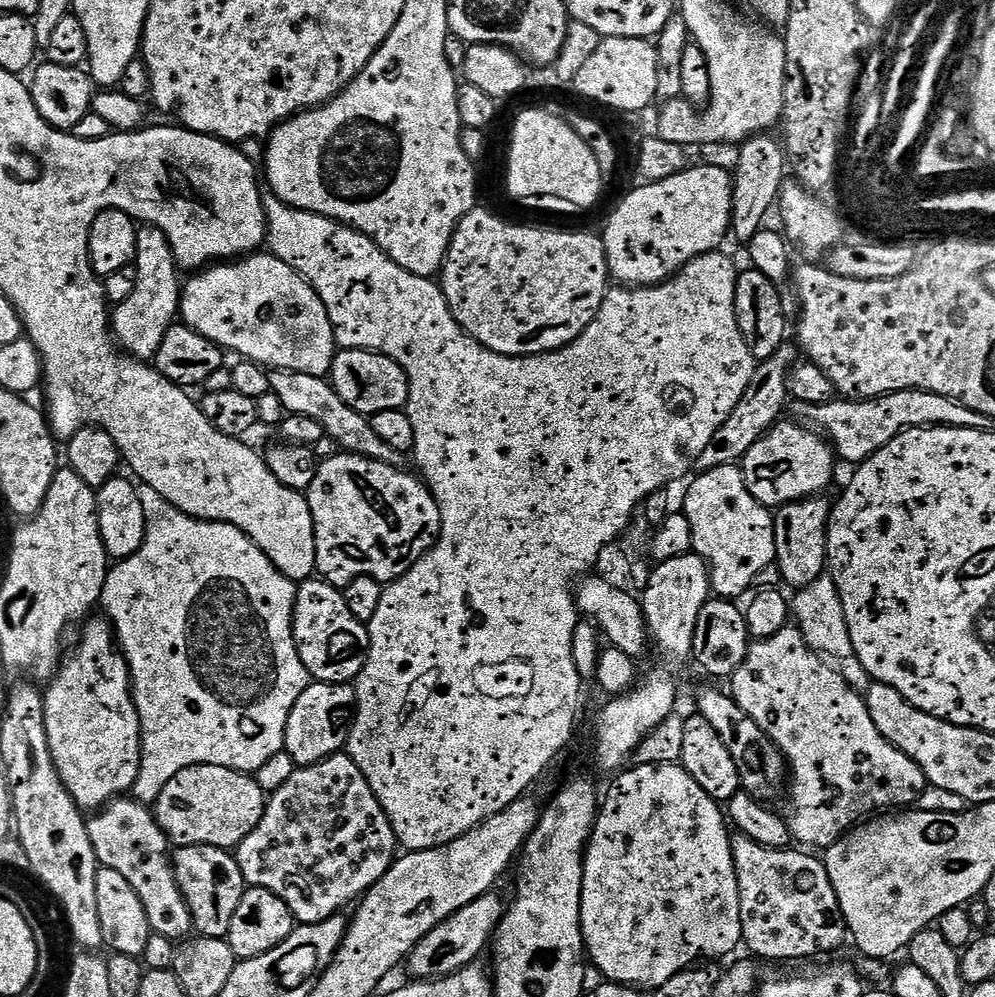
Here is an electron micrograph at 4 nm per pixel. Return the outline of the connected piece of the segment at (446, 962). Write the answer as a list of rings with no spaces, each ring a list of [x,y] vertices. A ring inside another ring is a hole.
[[[491,892],[480,896],[474,902],[462,907],[452,916],[441,920],[434,930],[421,937],[412,947],[408,955],[410,970],[417,979],[429,979],[442,977],[459,972],[469,966],[484,948],[487,940],[495,933],[497,924],[506,911],[504,901]]]

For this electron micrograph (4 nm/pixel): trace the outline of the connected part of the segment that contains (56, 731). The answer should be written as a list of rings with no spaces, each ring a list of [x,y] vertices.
[[[101,618],[93,624],[85,623],[84,641],[80,644],[80,649],[72,657],[65,659],[59,665],[58,671],[51,677],[48,690],[43,693],[44,701],[44,724],[46,734],[48,735],[49,748],[53,754],[53,760],[56,763],[60,776],[64,780],[70,794],[76,800],[77,806],[81,810],[99,809],[101,806],[117,799],[132,783],[140,780],[140,715],[136,709],[136,704],[132,701],[132,677],[128,670],[128,662],[124,657],[123,651],[118,647],[118,641],[114,635],[114,629],[107,619]]]

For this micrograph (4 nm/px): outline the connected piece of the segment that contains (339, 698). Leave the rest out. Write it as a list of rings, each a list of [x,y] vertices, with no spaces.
[[[319,682],[309,683],[306,690],[294,702],[290,714],[286,718],[284,727],[284,749],[291,756],[297,767],[316,764],[327,756],[341,751],[348,743],[348,729],[350,721],[354,716],[354,705],[356,703],[356,689],[351,683],[346,684],[321,684]]]

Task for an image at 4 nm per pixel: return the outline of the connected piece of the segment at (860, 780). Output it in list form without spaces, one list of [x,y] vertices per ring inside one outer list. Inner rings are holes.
[[[789,626],[783,628],[778,634],[774,634],[765,640],[756,640],[751,645],[742,662],[742,666],[730,677],[730,695],[736,701],[736,705],[749,716],[754,722],[758,722],[760,729],[767,734],[784,754],[784,759],[788,762],[790,769],[790,796],[792,792],[792,816],[790,815],[790,827],[792,835],[797,841],[800,840],[809,849],[820,848],[827,850],[831,844],[838,842],[845,832],[857,827],[861,822],[867,821],[873,814],[883,813],[885,810],[904,810],[915,805],[929,787],[928,777],[924,771],[911,760],[902,750],[895,748],[885,736],[880,733],[874,718],[868,709],[868,701],[857,689],[851,688],[844,681],[844,676],[840,673],[839,667],[833,666],[825,657],[812,649],[806,642],[806,638],[800,632],[799,627]]]

